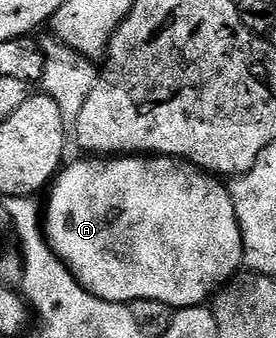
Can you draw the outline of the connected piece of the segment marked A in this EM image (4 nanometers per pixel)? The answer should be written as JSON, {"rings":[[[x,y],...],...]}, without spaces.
{"rings":[[[136,154],[125,157],[82,158],[77,161],[67,162],[53,180],[48,191],[50,204],[47,202],[44,207],[44,230],[46,238],[50,241],[50,248],[60,256],[63,263],[73,273],[75,279],[91,295],[95,295],[98,299],[103,299],[109,303],[129,305],[135,303],[138,299],[151,299],[152,301],[164,301],[164,305],[168,305],[171,309],[197,307],[205,304],[219,288],[229,283],[231,279],[239,274],[244,263],[242,234],[240,233],[234,202],[227,184],[221,178],[203,171],[202,168],[194,166],[193,163],[187,163],[184,159],[175,159],[173,157],[143,157],[141,154]]]}

